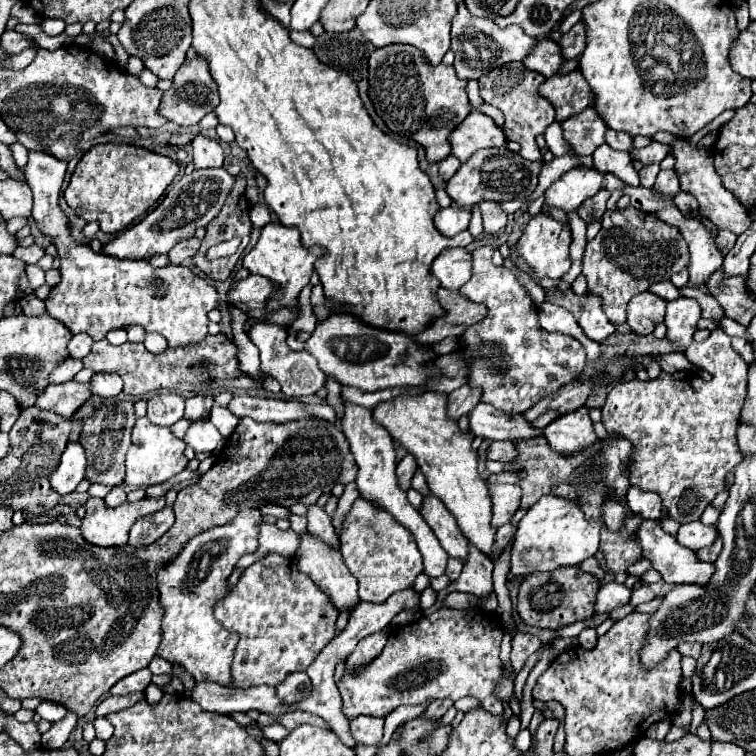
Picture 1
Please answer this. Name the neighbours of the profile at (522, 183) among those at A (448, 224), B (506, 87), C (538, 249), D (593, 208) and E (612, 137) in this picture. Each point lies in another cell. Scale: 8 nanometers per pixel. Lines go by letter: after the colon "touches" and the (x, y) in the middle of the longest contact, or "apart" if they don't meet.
A: touches (463, 207)
B: touches (527, 159)
C: apart
D: apart
E: apart

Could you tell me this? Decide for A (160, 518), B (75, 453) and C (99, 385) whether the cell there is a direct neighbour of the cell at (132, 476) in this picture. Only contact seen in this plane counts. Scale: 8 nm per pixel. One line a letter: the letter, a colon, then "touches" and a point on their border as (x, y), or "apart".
A: apart
B: apart
C: apart

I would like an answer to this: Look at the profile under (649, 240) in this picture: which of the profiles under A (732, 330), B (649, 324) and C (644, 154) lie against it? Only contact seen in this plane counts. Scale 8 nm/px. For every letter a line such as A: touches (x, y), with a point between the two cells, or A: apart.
A: apart
B: touches (629, 301)
C: apart

